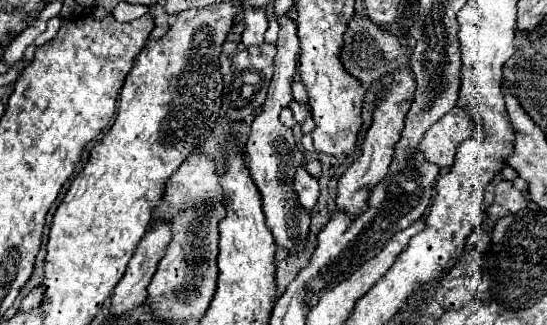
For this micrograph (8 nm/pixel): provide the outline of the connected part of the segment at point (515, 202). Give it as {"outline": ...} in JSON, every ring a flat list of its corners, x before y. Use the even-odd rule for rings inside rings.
{"outline":[[503,180,501,184,495,186,495,202,489,208,491,222,495,222,497,218,503,218,503,216,509,216,509,214,519,212,521,208,525,208,529,204,529,200,531,198,525,192,517,190,513,186,513,182]]}

